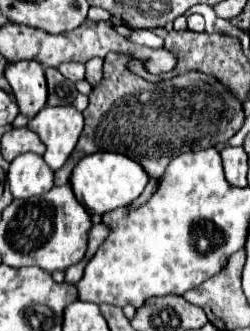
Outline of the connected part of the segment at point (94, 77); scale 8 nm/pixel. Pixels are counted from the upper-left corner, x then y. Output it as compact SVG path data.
M93 58L93 60L89 60L89 62L85 64L85 68L87 68L85 80L87 80L91 86L97 86L97 84L101 82L101 68L103 68L103 60Z

